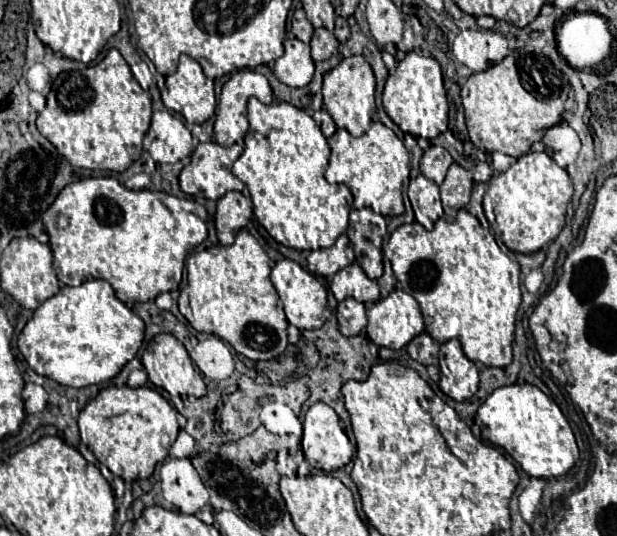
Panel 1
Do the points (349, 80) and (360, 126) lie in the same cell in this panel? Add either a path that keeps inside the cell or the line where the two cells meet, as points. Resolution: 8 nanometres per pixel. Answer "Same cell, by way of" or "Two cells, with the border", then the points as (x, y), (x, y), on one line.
Same cell, by way of (361, 125)

